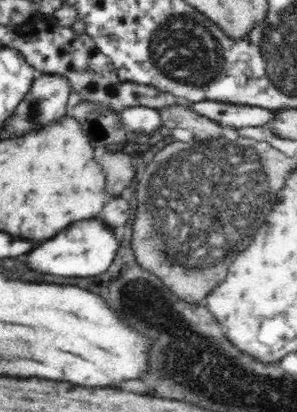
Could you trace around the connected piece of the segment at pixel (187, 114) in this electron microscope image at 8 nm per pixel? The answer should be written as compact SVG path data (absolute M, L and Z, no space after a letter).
M170 105L158 109L158 112L162 125L172 129L171 134L176 141L191 143L194 139L208 140L224 136L227 140L234 140L240 137L238 129L212 121L189 106Z

